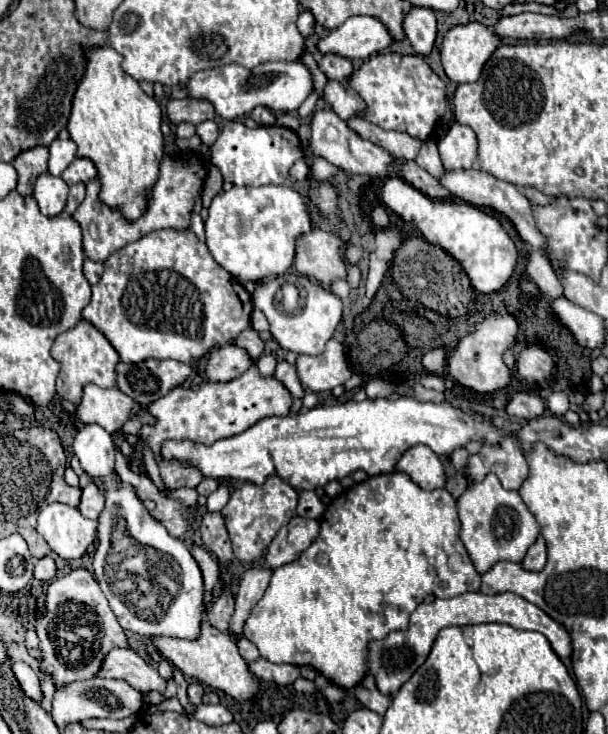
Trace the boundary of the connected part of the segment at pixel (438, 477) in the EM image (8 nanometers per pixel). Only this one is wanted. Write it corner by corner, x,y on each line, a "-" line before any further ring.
412,446
396,464
396,470
408,474
422,490
436,490
444,488
446,484
446,472
438,458
438,454
424,446

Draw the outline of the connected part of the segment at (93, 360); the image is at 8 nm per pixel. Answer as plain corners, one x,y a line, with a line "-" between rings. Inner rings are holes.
82,320
66,334
60,334
52,346
52,358
60,362
60,374
56,380
56,394
62,400
80,404
82,390
86,384
96,384
100,388
116,388
116,366
120,362
118,352
106,340
106,336
94,328
90,322

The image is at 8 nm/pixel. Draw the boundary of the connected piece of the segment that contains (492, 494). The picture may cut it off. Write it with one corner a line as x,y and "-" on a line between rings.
488,474
484,482
470,484
466,492
458,498
458,514
460,514
460,538
474,562
476,570
484,574
500,560
522,562
528,548
536,542
540,534
540,526
534,514
524,504
522,496
512,490
504,490
496,474

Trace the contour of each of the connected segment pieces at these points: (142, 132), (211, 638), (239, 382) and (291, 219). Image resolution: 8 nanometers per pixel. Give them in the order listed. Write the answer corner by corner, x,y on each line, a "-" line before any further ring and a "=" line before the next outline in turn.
106,46
86,50
86,54
88,68
74,94
68,132
78,144
78,156
92,160
98,170
98,198
118,210
126,220
136,220
146,212
164,158
160,132
162,110
156,100
146,96
140,84
120,68
122,56
116,50
=
206,620
202,622
202,638
198,638
198,642
186,642
180,638
152,638
152,642
160,654
186,676
198,680
204,686
220,690
238,702
252,700
260,690
260,682
248,670
248,662
238,654
238,646
230,634
214,630
=
252,364
250,370
246,370
240,378
230,380
226,384
206,382
206,384
198,386
198,388
184,388
182,386
178,390
172,390
164,398
156,400
148,408
142,408
140,414
150,412
156,418
154,426
144,426
142,428
142,436
146,438
148,444
152,444
152,450
158,450
158,442
164,442
166,438
190,438
192,442
202,442
202,444
210,446
210,442
216,442
218,438
230,438
234,434
240,434
242,430
248,430
250,426
254,426
262,418
288,416
290,414
290,406
292,406
292,394
288,392
288,388
282,382
278,382
274,376
262,376
258,372
258,366
=
232,186
216,194
208,206
208,218
204,222
206,246
216,264
238,282
280,276
292,266
294,240
310,230
310,222
304,196
288,186

